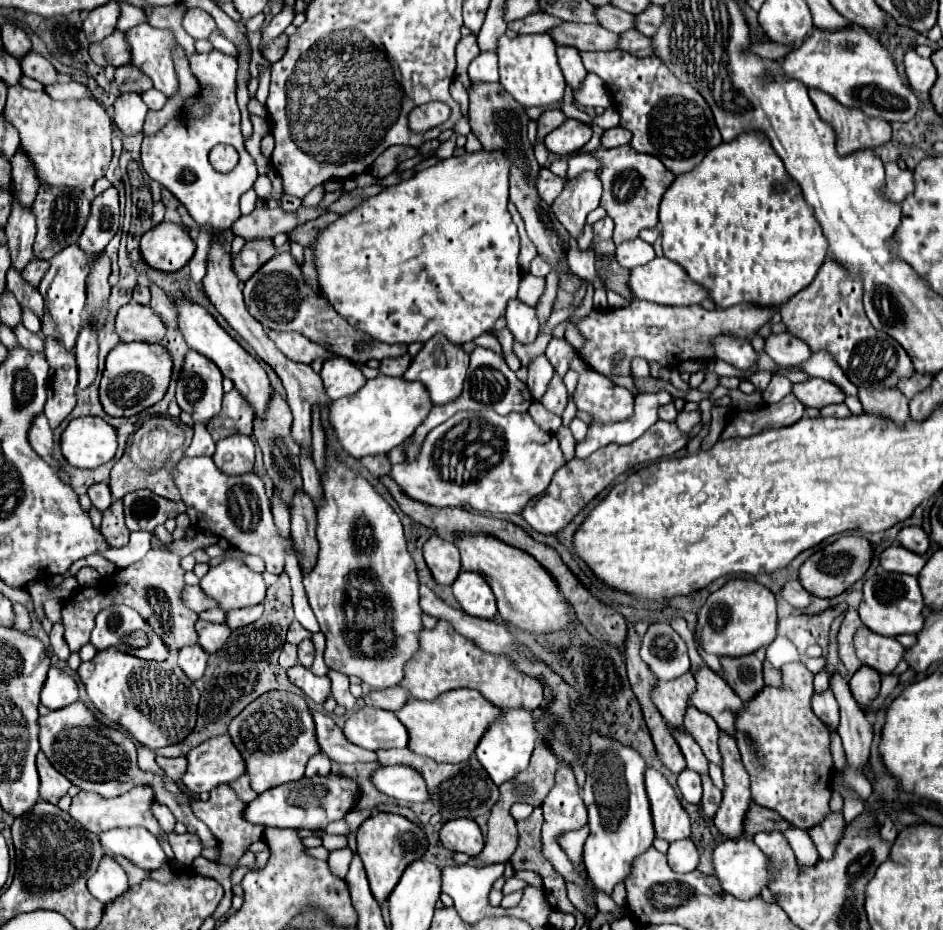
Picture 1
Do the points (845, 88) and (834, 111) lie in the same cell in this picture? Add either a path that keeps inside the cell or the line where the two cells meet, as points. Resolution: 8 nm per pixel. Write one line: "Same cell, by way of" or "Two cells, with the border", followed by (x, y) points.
Two cells, with the border (815, 88), (819, 91), (827, 92), (830, 96), (833, 96), (833, 99), (838, 100), (845, 107), (858, 107), (862, 112), (865, 112)

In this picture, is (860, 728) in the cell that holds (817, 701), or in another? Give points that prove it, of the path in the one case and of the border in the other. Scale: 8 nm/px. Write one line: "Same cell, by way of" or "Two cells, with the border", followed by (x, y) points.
Two cells, with the border (828, 689), (830, 689), (833, 692), (833, 695), (836, 697), (836, 700), (838, 701), (840, 723), (837, 732)

